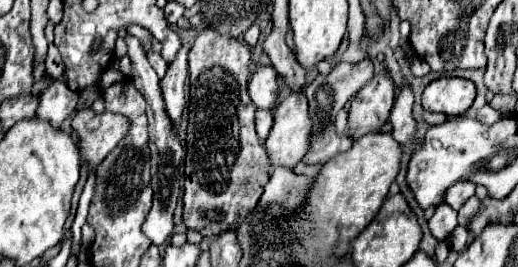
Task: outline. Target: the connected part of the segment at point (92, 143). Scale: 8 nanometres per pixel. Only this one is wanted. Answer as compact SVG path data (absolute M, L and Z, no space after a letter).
M80 109L72 119L72 129L78 131L78 143L82 159L88 159L90 167L98 165L128 133L130 121L122 115L92 113L92 109Z

